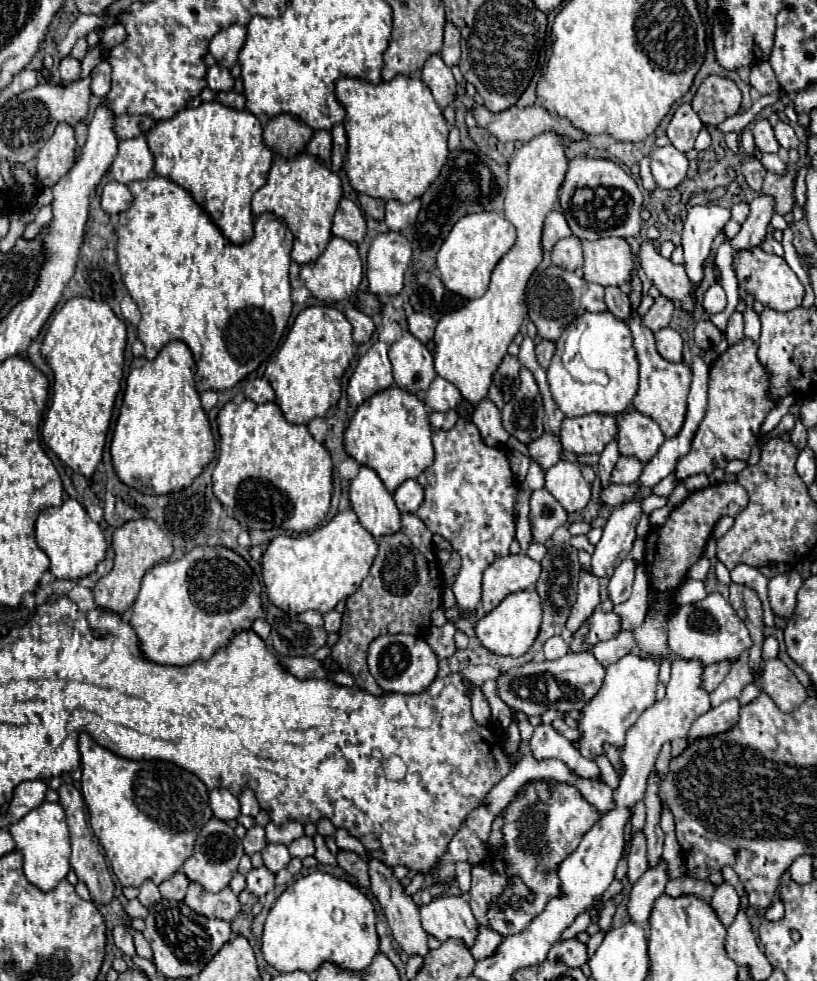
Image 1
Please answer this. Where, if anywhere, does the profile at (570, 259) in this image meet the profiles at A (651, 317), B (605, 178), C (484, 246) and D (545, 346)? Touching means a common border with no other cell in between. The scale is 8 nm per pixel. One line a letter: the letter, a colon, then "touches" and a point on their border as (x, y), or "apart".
A: apart
B: touches (577, 237)
C: apart
D: apart

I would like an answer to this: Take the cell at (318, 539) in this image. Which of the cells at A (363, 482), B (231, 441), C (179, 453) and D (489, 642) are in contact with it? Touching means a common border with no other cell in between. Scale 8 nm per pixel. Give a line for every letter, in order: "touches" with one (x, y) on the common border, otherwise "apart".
A: touches (362, 524)
B: touches (309, 531)
C: apart
D: apart

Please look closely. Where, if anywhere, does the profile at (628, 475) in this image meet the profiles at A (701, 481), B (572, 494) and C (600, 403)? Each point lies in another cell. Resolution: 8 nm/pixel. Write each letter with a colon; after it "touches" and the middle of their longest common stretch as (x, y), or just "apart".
A: apart
B: apart
C: apart

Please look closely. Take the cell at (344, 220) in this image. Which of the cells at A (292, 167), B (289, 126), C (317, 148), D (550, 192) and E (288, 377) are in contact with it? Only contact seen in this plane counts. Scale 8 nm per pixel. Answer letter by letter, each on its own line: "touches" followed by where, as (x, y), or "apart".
A: touches (333, 217)
B: apart
C: apart
D: apart
E: apart

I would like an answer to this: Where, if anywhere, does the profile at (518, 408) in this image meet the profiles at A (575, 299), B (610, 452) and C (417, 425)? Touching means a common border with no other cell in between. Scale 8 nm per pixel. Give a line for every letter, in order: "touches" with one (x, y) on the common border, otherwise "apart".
A: apart
B: apart
C: apart

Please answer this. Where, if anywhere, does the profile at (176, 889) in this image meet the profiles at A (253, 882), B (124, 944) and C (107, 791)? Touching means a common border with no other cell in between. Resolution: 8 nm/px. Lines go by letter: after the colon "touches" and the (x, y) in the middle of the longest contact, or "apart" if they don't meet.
A: apart
B: apart
C: touches (170, 876)

